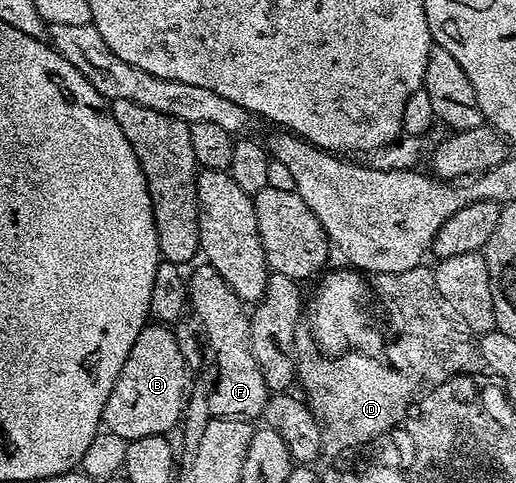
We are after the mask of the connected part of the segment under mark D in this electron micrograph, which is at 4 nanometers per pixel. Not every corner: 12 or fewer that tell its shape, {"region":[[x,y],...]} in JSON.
{"region":[[433,268],[398,273],[412,305],[394,364],[353,352],[296,363],[325,460],[391,432],[476,335]]}

